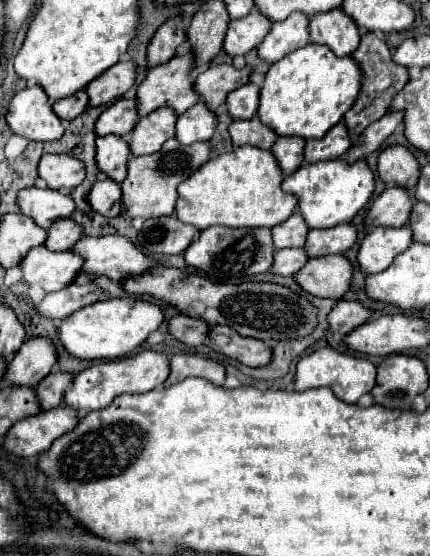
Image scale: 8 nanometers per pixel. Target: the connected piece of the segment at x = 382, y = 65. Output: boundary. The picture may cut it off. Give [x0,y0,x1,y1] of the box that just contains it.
[344,32,408,140]

